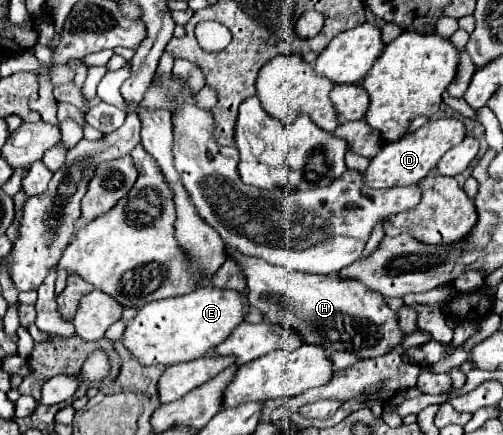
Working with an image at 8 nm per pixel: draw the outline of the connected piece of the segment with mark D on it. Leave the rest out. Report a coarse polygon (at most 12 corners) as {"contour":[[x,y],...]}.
{"contour":[[427,121],[371,159],[369,187],[411,185],[465,139],[465,125]]}

